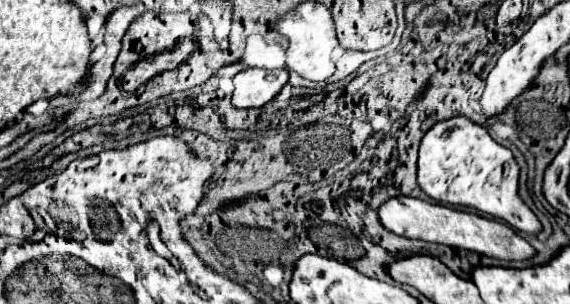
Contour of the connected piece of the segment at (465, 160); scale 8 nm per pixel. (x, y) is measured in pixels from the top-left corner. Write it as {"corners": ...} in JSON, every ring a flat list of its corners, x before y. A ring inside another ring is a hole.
{"corners":[[465,116,437,122,421,140,417,182,425,194,443,202,469,206,483,214,495,216,511,224,515,230,539,234,543,230,539,218,519,196,519,164,511,150,497,144,485,126],[509,164,509,176,505,176]]}

